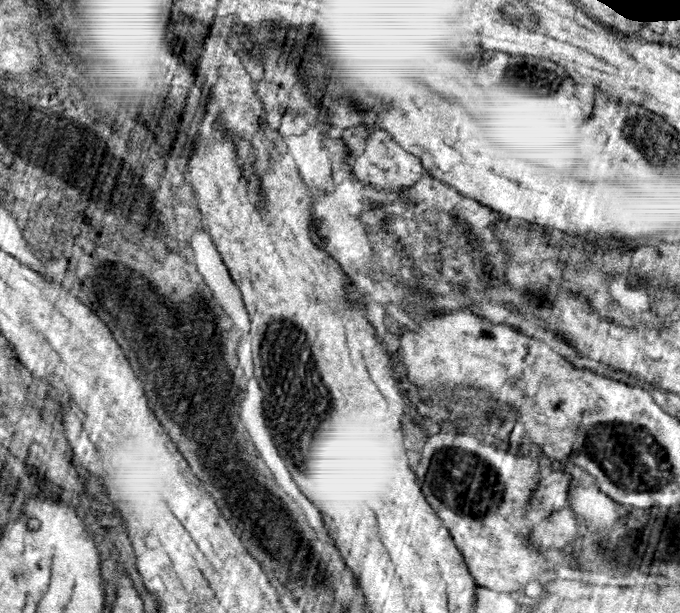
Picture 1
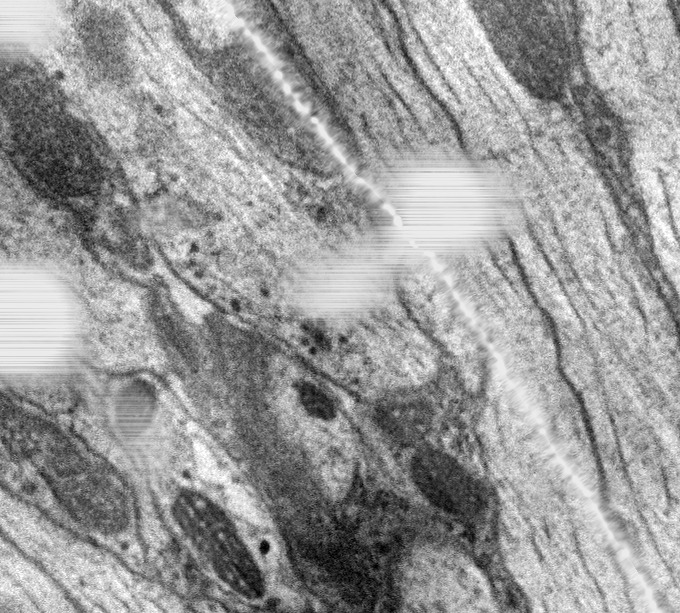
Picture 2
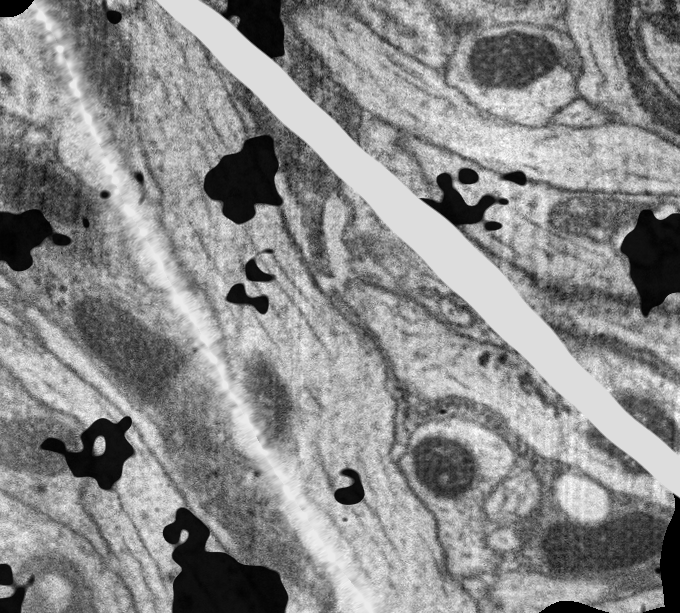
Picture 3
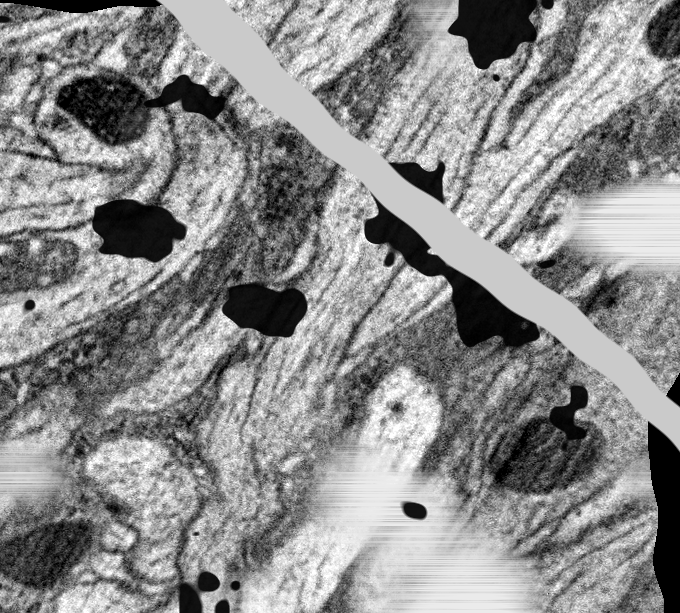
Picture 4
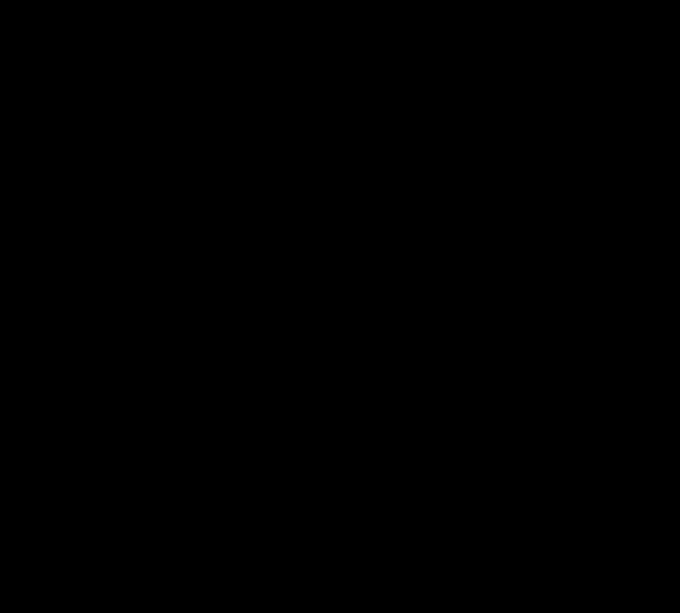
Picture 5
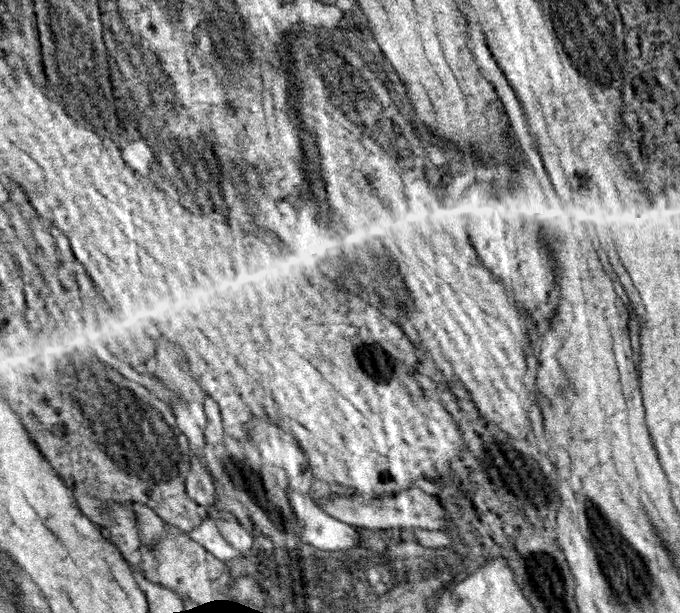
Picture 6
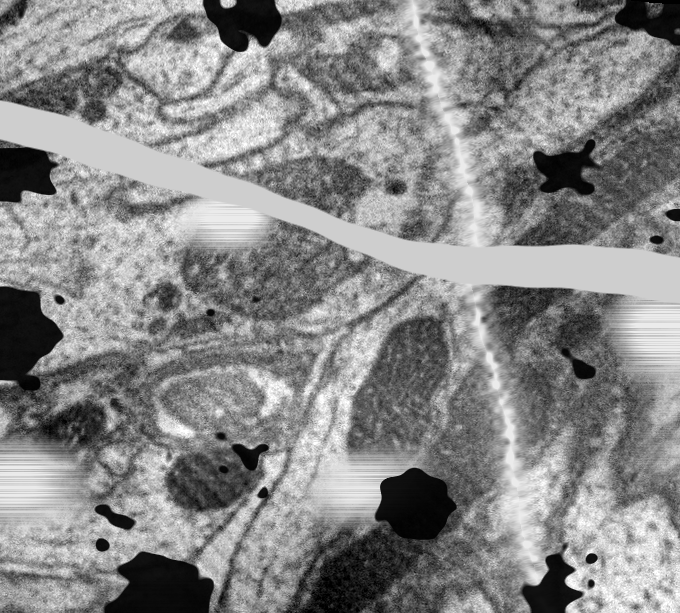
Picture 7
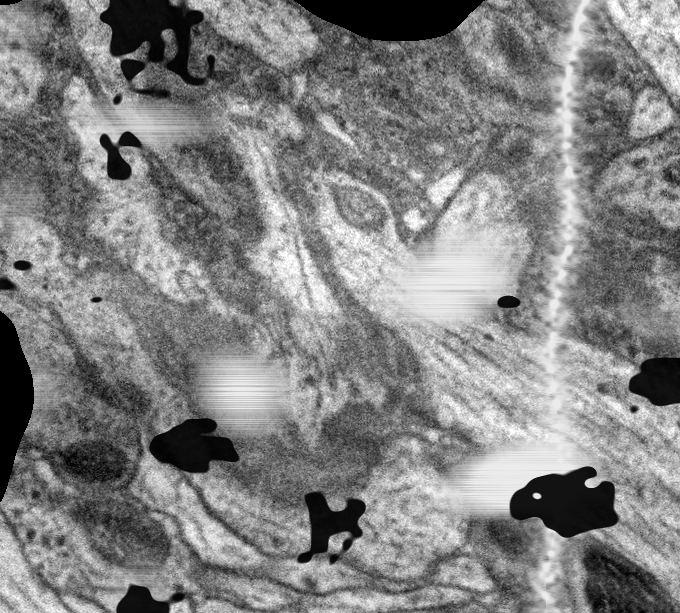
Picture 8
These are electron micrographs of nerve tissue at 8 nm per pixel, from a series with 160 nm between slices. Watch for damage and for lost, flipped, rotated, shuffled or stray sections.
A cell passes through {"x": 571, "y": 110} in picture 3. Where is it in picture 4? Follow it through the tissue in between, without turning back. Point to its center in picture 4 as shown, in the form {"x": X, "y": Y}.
{"x": 7, "y": 139}

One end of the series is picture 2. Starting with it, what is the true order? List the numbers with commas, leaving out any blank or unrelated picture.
2, 6, 8, 4, 3, 1, 7

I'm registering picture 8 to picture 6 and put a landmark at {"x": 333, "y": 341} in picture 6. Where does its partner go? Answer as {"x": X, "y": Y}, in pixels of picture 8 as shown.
{"x": 301, "y": 415}

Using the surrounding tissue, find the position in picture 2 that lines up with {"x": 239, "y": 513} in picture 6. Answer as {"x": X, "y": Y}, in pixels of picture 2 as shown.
{"x": 201, "y": 563}

